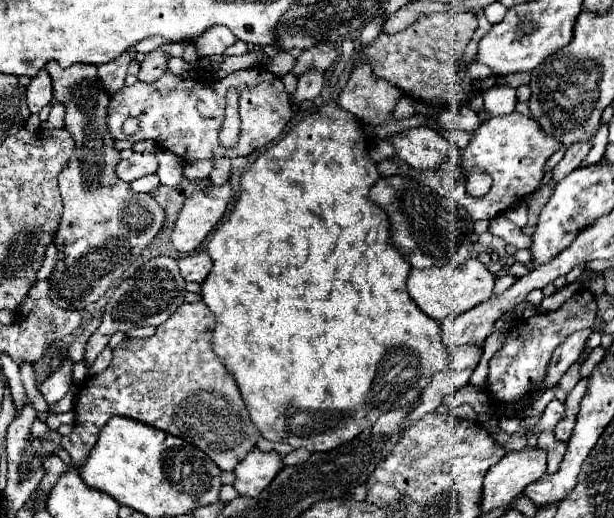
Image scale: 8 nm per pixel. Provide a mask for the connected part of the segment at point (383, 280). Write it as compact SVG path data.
M328 101L316 113L304 117L298 125L294 125L282 137L282 141L254 159L250 169L242 175L240 195L228 221L224 221L208 241L206 251L212 257L214 267L202 283L202 301L210 307L216 319L214 351L222 365L234 375L240 395L246 401L244 405L248 407L250 419L260 429L264 439L282 441L292 445L294 449L304 447L310 453L330 451L346 441L352 441L356 435L376 423L378 415L398 407L410 407L430 383L432 375L448 363L450 349L442 341L440 323L416 309L414 301L406 293L410 263L388 241L388 217L366 197L368 189L374 181L378 181L378 177L380 175L376 171L376 163L368 157L362 121L338 107L334 101Z

